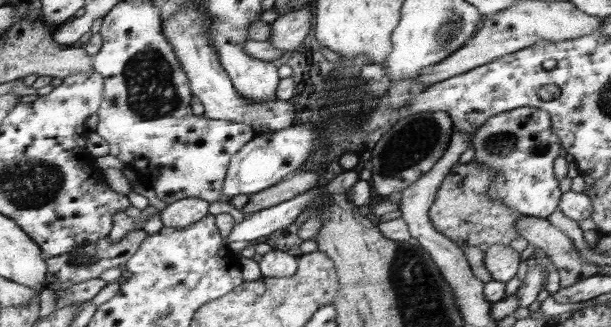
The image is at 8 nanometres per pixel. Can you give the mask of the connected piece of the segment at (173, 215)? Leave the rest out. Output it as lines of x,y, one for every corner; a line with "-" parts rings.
204,199
184,200
168,204
159,212
164,226
171,228
183,228
200,221
208,214
209,203

